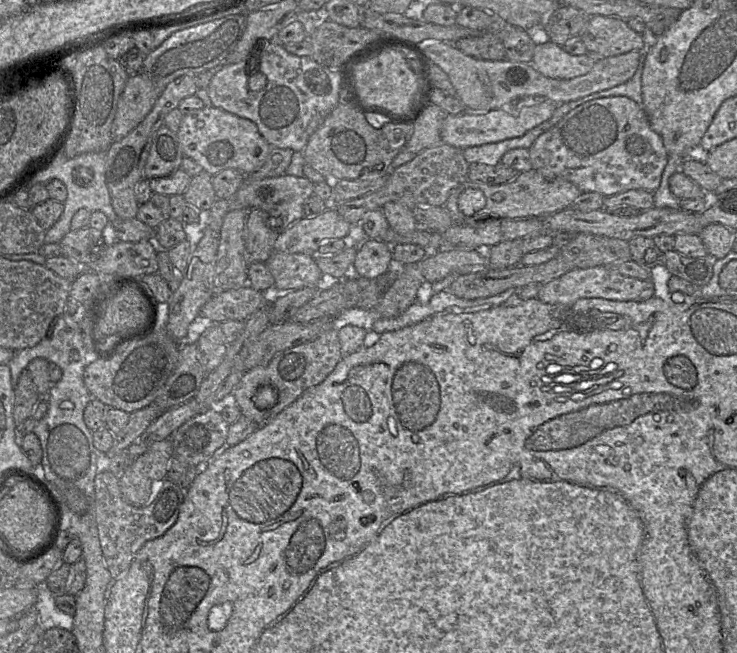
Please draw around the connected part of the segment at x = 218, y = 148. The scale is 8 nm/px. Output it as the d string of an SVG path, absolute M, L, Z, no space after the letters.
M216 107L184 114L177 138L184 157L195 161L211 176L224 169L236 169L249 175L265 163L271 151L271 145L260 135L255 123Z

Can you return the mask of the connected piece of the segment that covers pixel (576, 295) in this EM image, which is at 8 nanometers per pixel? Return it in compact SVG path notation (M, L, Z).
M614 265L573 269L550 282L540 285L537 298L544 303L571 306L582 298L603 298L616 301L644 301L653 297L653 282L622 275Z

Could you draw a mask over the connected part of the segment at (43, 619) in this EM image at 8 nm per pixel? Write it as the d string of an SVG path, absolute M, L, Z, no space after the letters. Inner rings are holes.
M43 584L36 588L37 601L34 605L37 624L43 630L59 627L71 631L73 616L62 613L55 605L55 595Z

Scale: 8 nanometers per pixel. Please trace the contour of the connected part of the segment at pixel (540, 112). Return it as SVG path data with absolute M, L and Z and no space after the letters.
M544 97L522 99L522 101L528 104L523 104L521 107L495 109L481 114L464 112L458 115L448 115L441 127L441 139L444 144L463 150L468 147L521 137L529 130L548 120L558 106L558 104Z

